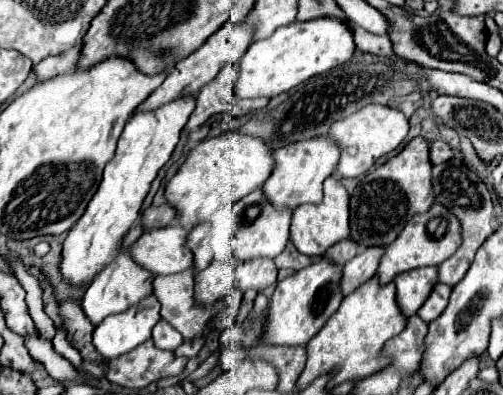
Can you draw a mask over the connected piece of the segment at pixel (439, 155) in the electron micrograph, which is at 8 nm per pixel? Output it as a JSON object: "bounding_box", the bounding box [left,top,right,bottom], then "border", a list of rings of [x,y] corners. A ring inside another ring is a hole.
{"bounding_box":[431,141,455,165],"border":[[[435,141],[435,143],[431,145],[431,163],[433,163],[433,165],[445,163],[445,161],[449,161],[449,159],[453,159],[453,157],[455,157],[455,153],[453,153],[453,149],[451,149],[445,141]]]}

